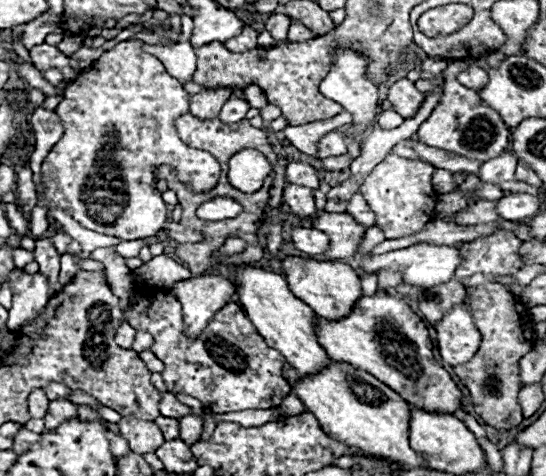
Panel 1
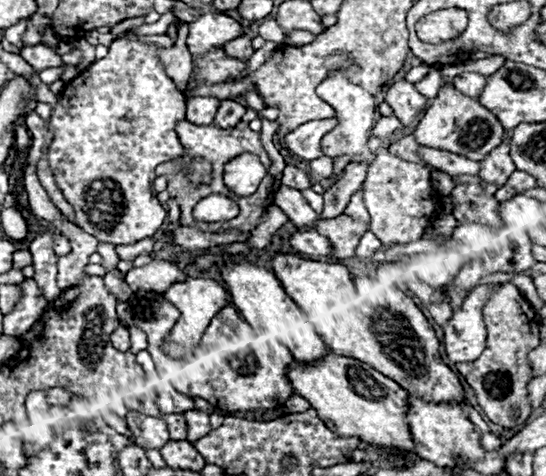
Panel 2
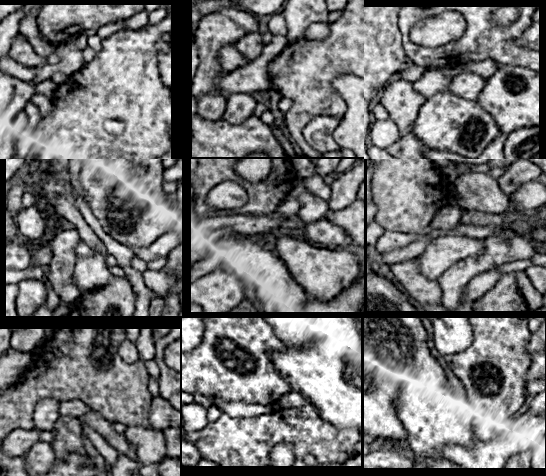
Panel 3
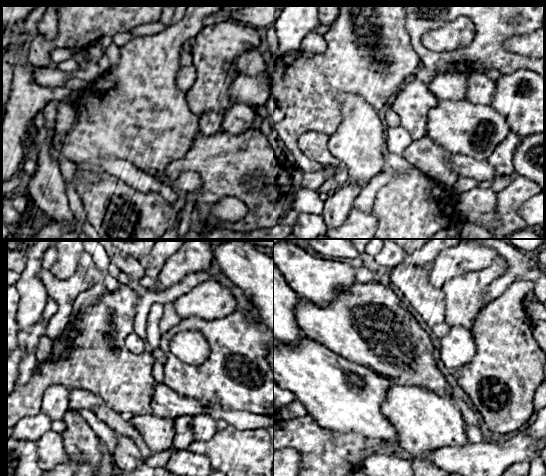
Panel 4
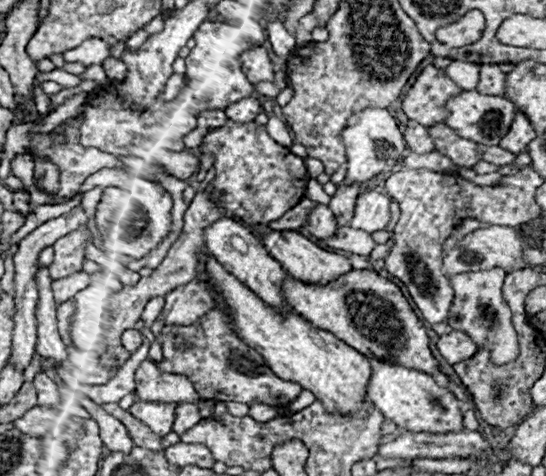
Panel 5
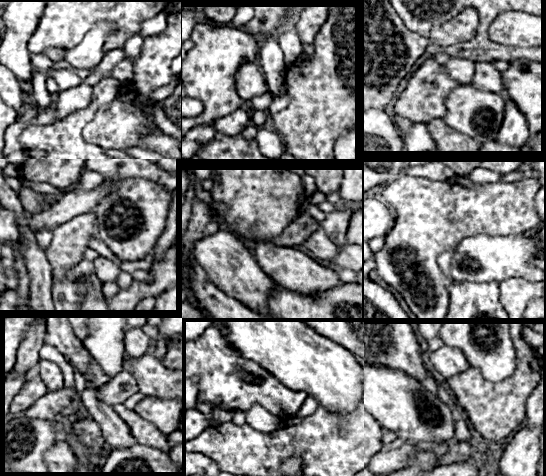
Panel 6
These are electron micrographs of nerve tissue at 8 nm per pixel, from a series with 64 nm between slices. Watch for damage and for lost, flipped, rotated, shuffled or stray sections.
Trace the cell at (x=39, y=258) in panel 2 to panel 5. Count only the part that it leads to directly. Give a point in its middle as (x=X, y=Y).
(x=70, y=250)

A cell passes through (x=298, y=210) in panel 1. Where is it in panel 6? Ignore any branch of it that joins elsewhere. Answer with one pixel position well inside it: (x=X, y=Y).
(x=322, y=247)

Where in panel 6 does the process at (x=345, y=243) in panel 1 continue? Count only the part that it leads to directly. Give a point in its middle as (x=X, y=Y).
(x=369, y=220)

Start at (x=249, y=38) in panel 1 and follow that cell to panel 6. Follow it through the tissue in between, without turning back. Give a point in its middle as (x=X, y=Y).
(x=249, y=80)

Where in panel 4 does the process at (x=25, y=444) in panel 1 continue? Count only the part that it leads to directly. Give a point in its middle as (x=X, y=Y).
(x=52, y=453)

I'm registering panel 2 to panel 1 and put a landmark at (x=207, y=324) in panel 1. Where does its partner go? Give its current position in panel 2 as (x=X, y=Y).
(x=202, y=327)

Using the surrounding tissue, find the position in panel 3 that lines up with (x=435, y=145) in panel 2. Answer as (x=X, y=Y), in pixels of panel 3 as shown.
(x=428, y=146)

